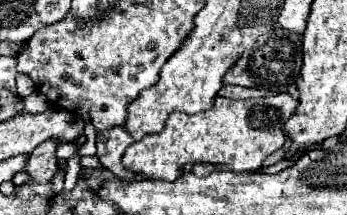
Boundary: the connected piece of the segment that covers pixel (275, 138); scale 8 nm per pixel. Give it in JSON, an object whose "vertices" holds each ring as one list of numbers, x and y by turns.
{"vertices":[[289,93,245,101,217,97,213,109,195,115,173,113,161,133,147,135,127,147,123,165,147,179,159,181,175,181,185,163,215,163,237,173,259,171,263,161,287,141,283,123,297,107,299,99,293,99]]}

